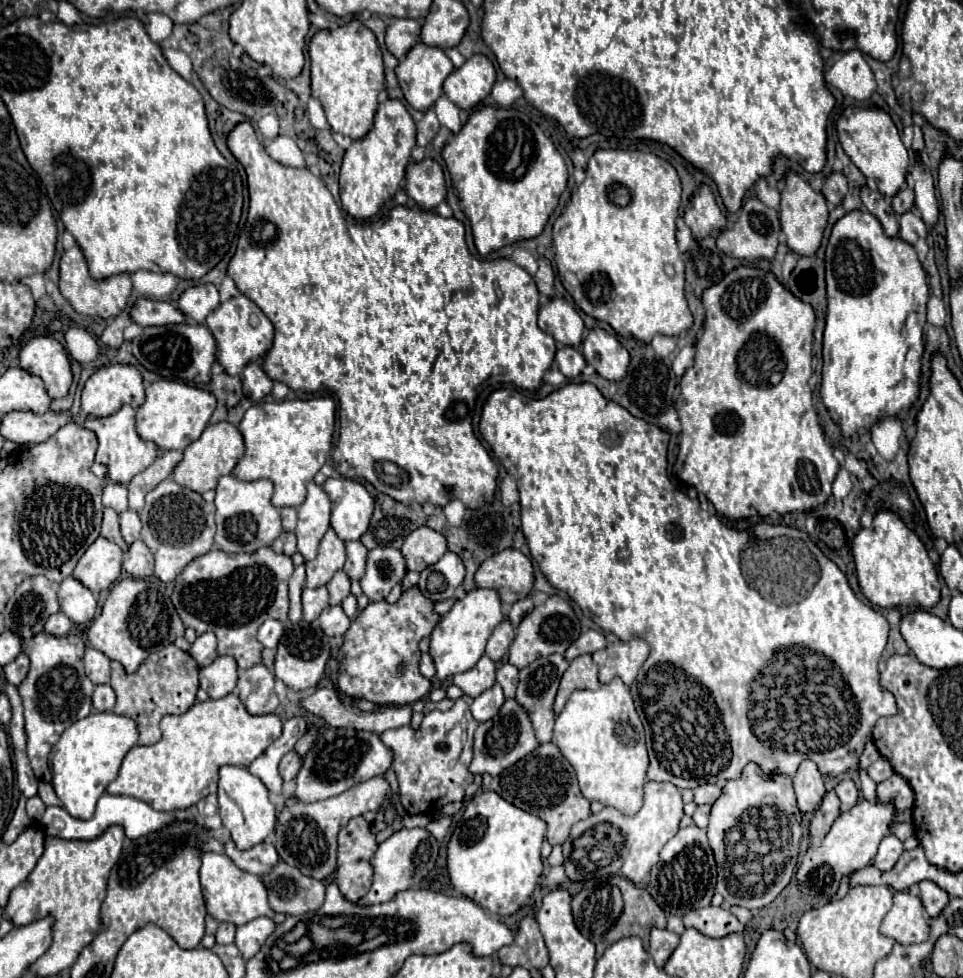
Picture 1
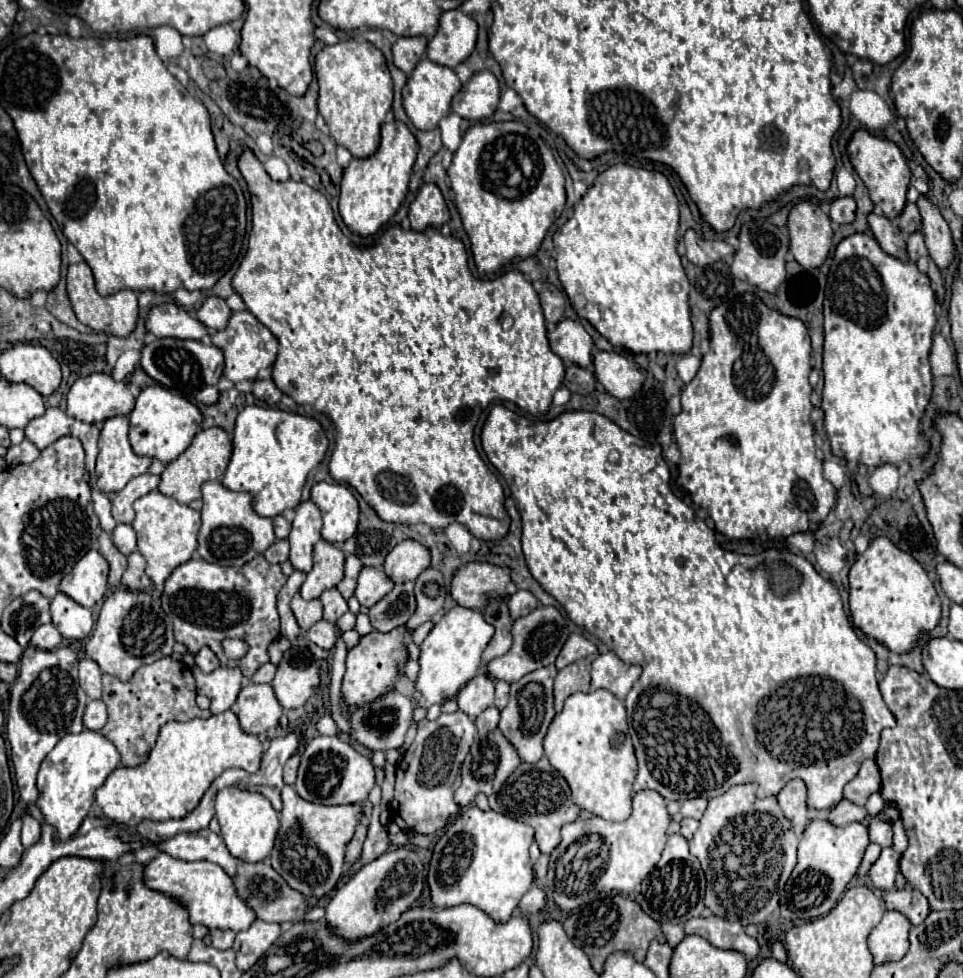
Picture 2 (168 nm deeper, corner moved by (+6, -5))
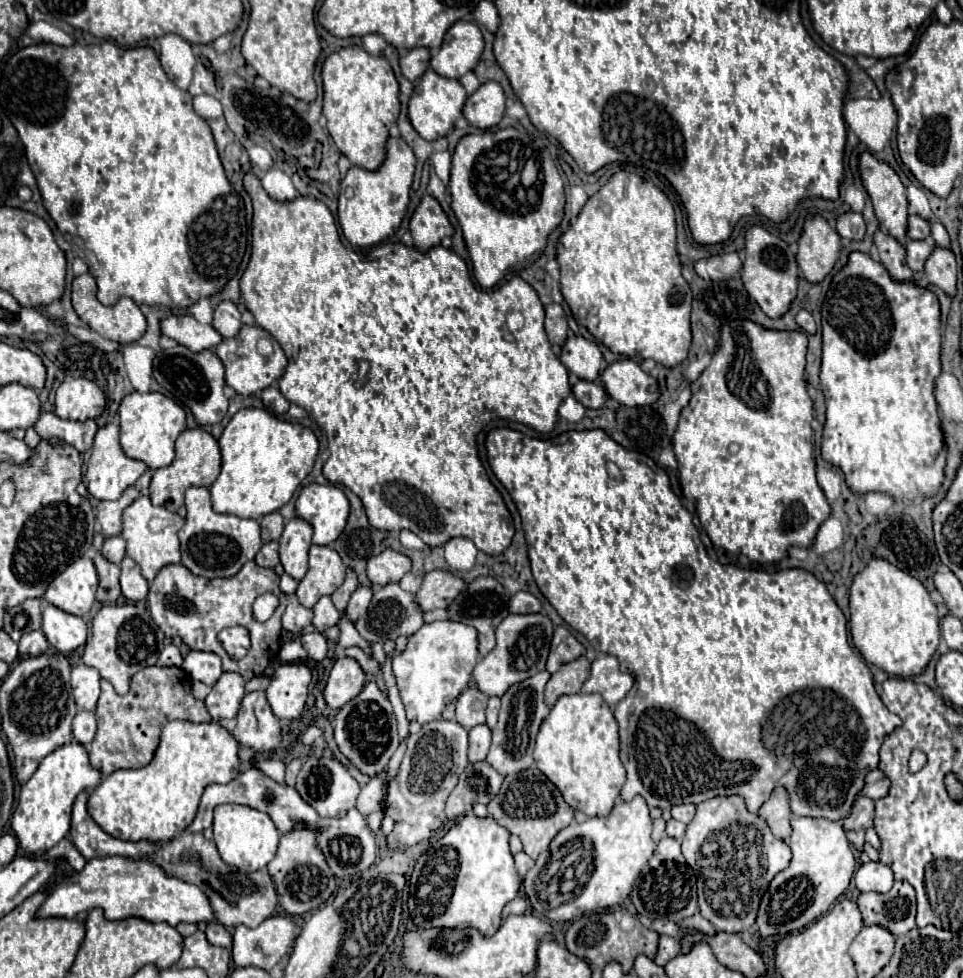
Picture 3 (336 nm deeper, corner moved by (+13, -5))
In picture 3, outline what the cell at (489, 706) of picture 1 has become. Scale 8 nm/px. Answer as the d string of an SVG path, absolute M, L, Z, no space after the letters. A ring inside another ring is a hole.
M481 724L469 730L469 762L483 762L491 744L491 730Z

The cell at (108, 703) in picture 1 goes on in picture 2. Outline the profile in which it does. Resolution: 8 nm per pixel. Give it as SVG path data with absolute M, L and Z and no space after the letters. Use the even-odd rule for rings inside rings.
M90 700L84 712L84 728L100 730L106 724L106 718L108 718L106 704L102 700Z

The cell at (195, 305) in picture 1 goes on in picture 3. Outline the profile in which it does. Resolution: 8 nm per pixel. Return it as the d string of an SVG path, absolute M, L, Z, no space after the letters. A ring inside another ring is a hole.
M221 302L215 308L215 318L213 318L213 328L225 336L225 338L233 338L235 334L239 334L243 322L241 322L241 312L233 302Z

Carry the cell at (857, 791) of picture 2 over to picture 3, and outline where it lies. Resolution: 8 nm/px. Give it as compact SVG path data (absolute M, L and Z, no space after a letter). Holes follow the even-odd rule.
M871 770L865 778L865 788L863 788L863 796L869 796L873 800L885 798L887 790L891 790L891 780L881 772L881 770Z

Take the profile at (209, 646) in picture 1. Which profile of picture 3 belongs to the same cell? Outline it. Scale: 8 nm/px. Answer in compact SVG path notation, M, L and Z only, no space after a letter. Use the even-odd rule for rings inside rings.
M191 650L185 656L185 662L181 666L193 680L199 680L207 686L213 686L223 670L221 670L221 658L213 652L199 652L199 650Z

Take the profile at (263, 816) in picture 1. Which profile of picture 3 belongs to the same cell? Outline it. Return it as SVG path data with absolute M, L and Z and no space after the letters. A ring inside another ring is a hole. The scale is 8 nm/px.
M223 804L215 808L215 824L213 824L213 840L217 844L217 850L221 858L239 870L255 872L265 868L271 858L277 852L279 844L279 830L271 822L271 818L259 810L253 810L249 806L239 806L239 804Z

